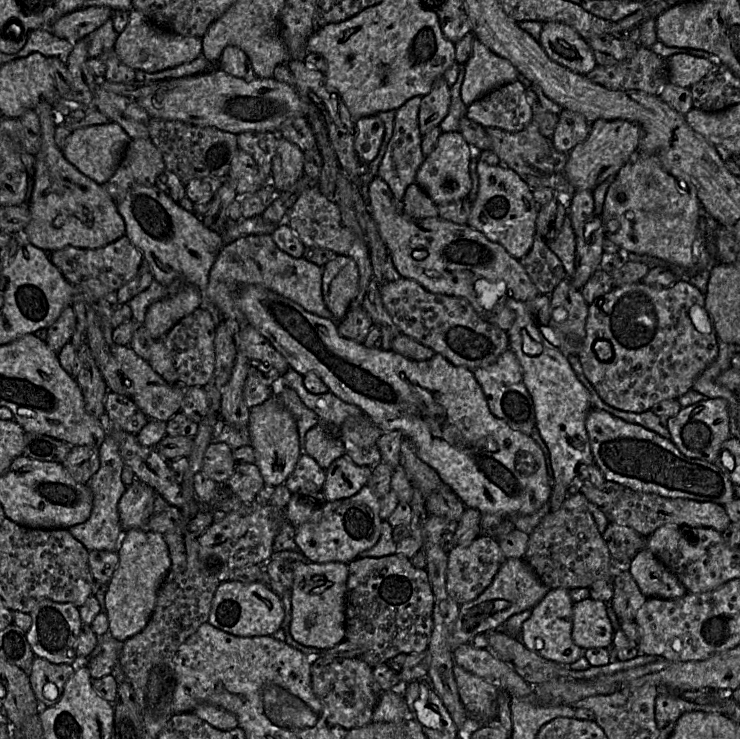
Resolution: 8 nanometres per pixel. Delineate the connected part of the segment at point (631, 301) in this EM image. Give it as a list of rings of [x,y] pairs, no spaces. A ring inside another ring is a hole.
[[[678,279],[666,288],[649,286],[643,282],[613,288],[589,305],[585,331],[578,352],[585,376],[606,404],[634,413],[645,412],[663,400],[677,399],[685,394],[718,353],[717,337],[705,308],[705,296],[685,279]],[[598,340],[611,343],[611,358],[600,359],[596,355]]]

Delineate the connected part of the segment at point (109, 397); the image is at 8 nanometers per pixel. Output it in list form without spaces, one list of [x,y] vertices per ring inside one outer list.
[[[108,391],[105,400],[107,425],[136,435],[150,420],[146,414],[125,395]]]

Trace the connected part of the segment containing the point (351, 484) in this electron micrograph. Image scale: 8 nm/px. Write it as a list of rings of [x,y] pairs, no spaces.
[[[346,454],[334,460],[325,470],[322,493],[327,501],[349,498],[367,485],[372,467],[358,466]]]

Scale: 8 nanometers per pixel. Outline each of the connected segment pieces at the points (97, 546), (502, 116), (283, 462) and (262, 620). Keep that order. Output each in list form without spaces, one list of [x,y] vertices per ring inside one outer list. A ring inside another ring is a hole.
[[[108,433],[99,448],[100,467],[86,485],[93,493],[93,507],[87,521],[68,528],[70,534],[80,541],[89,551],[108,550],[119,553],[120,541],[124,534],[118,504],[127,486],[121,480],[122,469],[125,466],[119,447],[114,437]]]
[[[517,79],[488,92],[467,106],[465,116],[483,127],[522,131],[533,119],[526,98],[528,83]]]
[[[274,393],[263,403],[250,408],[247,427],[250,445],[255,453],[255,463],[260,470],[264,483],[273,487],[283,484],[293,471],[301,454],[294,417]]]
[[[236,580],[222,582],[214,595],[209,623],[241,637],[270,636],[281,628],[285,616],[284,607],[278,596],[261,581],[244,583]]]

